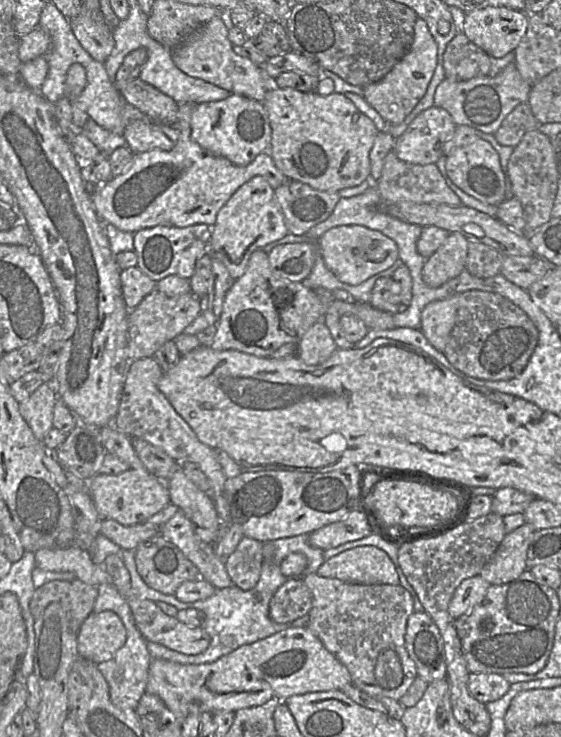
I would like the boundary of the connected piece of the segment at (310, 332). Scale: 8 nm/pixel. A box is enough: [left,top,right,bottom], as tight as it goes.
[297,321,338,365]

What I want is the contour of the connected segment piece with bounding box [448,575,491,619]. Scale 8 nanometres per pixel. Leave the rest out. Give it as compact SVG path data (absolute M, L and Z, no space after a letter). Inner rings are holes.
M481 576L467 578L456 588L449 603L449 614L453 619L467 613L485 597L491 585Z

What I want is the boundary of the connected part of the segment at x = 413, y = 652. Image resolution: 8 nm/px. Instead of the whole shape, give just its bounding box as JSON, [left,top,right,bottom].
[405,611,446,683]

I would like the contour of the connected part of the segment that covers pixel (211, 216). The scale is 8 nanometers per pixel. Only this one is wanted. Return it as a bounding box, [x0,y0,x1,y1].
[92,104,289,233]

